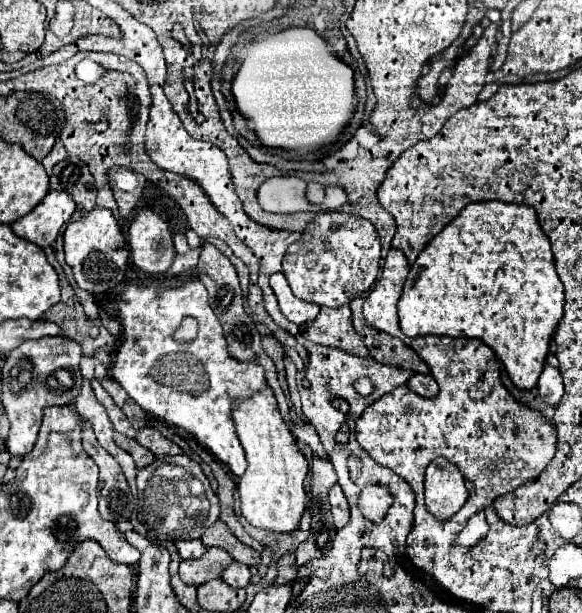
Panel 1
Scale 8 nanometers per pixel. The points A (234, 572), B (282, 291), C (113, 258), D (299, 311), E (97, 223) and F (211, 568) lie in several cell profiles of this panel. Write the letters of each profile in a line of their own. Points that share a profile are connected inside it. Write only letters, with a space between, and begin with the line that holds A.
A
B D
C E
F

